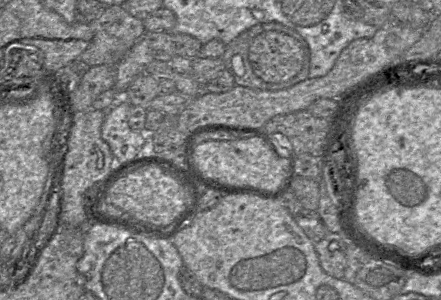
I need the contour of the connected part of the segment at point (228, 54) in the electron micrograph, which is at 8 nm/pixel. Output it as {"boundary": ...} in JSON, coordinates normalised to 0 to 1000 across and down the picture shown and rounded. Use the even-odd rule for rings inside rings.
{"boundary":[[[628,73],[583,80],[540,117],[512,147],[501,190],[515,230],[531,260],[533,283],[592,300],[639,300],[655,293],[698,260],[703,223],[703,167],[692,130],[669,100]],[[599,103],[630,103],[662,120],[689,160],[689,220],[673,253],[635,280],[599,273],[571,233],[565,207],[565,157],[574,130]]]}

